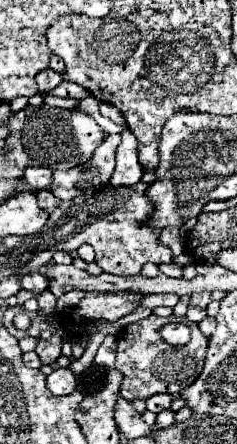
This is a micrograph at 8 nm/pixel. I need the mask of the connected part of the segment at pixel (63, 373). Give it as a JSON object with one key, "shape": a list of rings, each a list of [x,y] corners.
{"shape":[[[57,368],[47,376],[47,386],[49,386],[51,394],[65,396],[65,394],[71,394],[75,390],[77,378],[73,376],[73,372],[69,368]]]}

